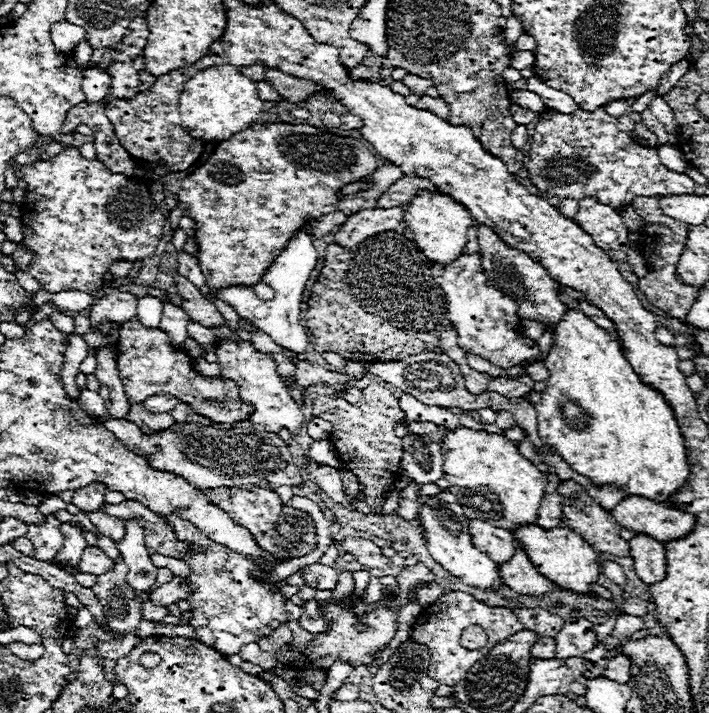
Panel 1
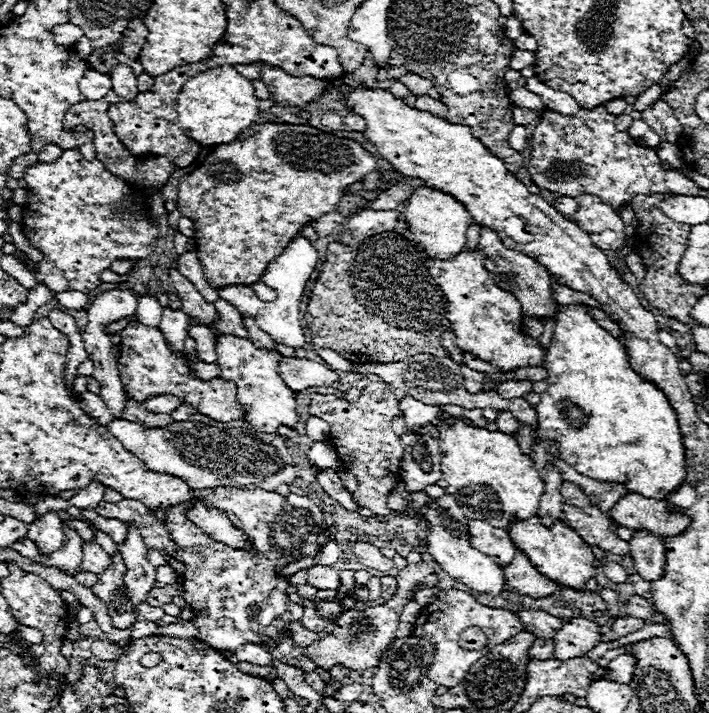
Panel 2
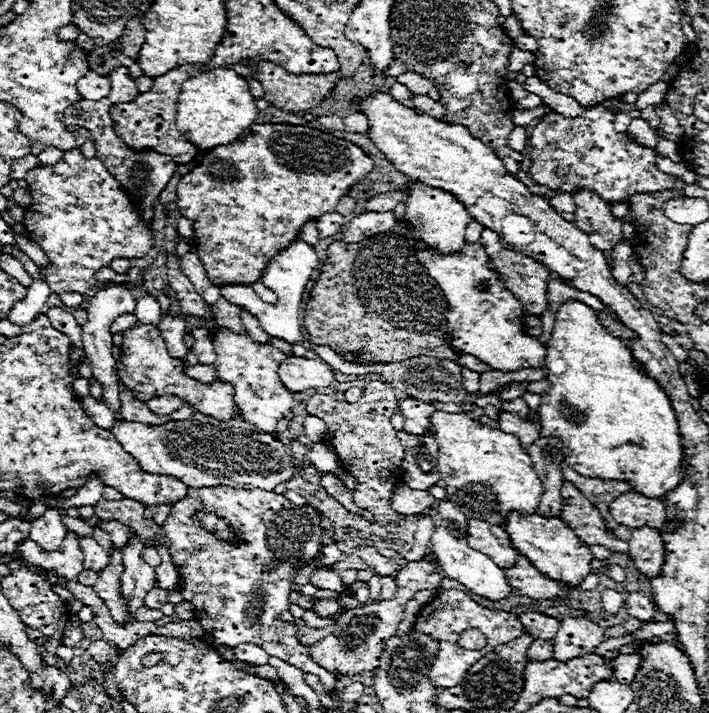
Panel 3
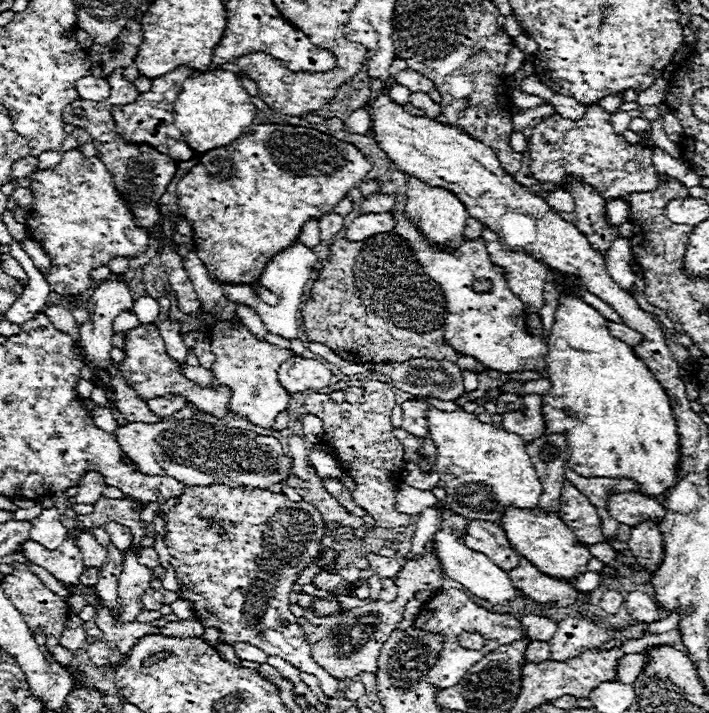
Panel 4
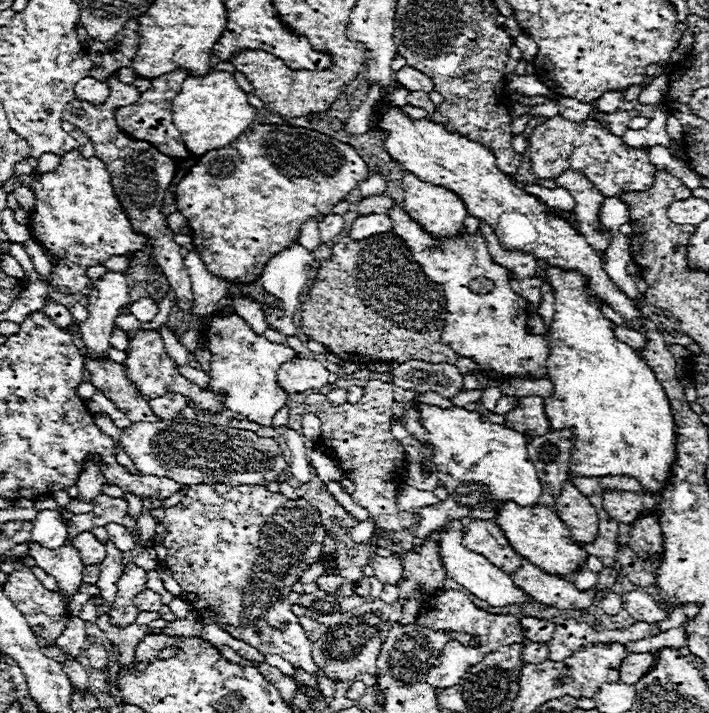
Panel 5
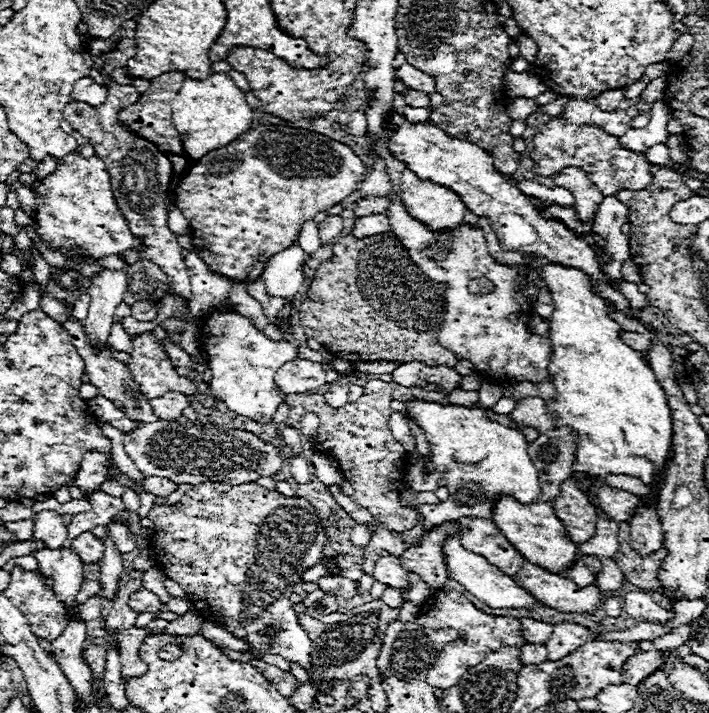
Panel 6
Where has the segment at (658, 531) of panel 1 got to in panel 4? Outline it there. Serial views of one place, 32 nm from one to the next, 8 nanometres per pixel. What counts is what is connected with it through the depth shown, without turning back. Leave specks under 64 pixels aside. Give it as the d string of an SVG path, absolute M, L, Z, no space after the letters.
M642 492L612 494L608 498L608 512L616 522L628 524L628 526L636 526L648 518L660 522L660 518L664 516L662 504L656 498L646 496Z

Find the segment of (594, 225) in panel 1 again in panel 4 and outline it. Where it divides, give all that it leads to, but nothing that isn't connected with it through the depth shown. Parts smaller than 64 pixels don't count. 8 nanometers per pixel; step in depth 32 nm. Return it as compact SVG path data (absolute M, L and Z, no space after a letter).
M568 176L564 178L566 190L572 192L576 208L576 228L582 230L582 234L592 242L592 246L600 252L608 250L612 240L618 236L618 230L608 226L604 220L604 198L594 190L590 184L582 184L576 178Z

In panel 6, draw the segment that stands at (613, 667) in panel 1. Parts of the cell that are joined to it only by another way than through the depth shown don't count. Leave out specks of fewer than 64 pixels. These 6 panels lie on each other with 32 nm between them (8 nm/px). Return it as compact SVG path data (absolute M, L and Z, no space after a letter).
M648 650L628 658L628 666L624 666L624 682L638 686L638 682L646 680L664 664L664 650Z

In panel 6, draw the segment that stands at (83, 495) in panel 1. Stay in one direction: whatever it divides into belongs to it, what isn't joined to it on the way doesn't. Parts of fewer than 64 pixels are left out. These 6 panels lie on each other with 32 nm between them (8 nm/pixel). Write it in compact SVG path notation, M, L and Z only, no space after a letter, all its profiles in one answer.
M96 450L86 452L80 460L80 472L76 474L76 486L84 490L86 496L92 490L98 490L100 484L106 480L108 466L110 466L110 460L106 454L96 452Z

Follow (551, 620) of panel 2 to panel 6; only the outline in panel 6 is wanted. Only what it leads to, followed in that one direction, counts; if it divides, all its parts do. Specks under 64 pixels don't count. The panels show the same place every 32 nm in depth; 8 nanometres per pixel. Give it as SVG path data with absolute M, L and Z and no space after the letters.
M530 618L520 620L520 624L522 624L522 638L526 638L526 642L536 642L536 644L544 644L554 628L552 624L530 620Z

